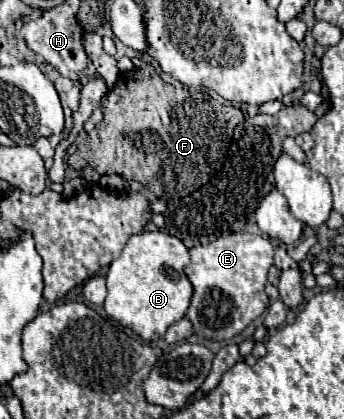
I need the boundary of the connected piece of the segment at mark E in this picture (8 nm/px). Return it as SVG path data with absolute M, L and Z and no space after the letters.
M232 233L226 237L218 237L216 241L208 243L208 245L192 247L190 257L192 257L192 261L184 271L194 287L194 295L192 295L186 317L192 321L196 333L202 339L230 341L236 335L240 335L256 317L260 317L264 313L264 309L270 305L270 299L268 299L264 287L266 287L268 269L274 263L274 249L266 237L250 235L250 233Z

